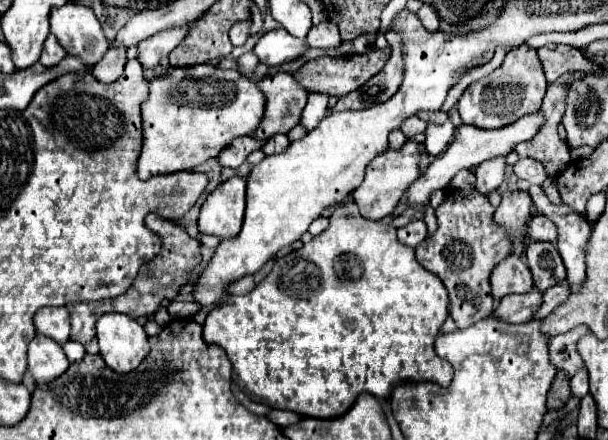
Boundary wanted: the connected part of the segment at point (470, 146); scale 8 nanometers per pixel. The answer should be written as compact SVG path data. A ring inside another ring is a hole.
M535 111L535 113L529 113L525 117L521 117L519 121L511 123L511 125L505 125L505 127L499 127L499 129L479 129L479 127L473 127L473 125L465 125L461 123L457 127L457 133L455 133L455 139L453 143L449 145L449 149L439 155L427 169L427 173L423 177L419 177L407 191L407 199L409 199L409 207L411 205L425 205L429 201L429 195L437 189L445 189L449 185L449 181L453 179L453 175L461 169L473 169L477 167L479 163L483 161L489 161L489 159L495 159L495 157L505 157L509 155L517 143L525 141L525 139L531 139L543 125L545 117L543 117L543 111Z

